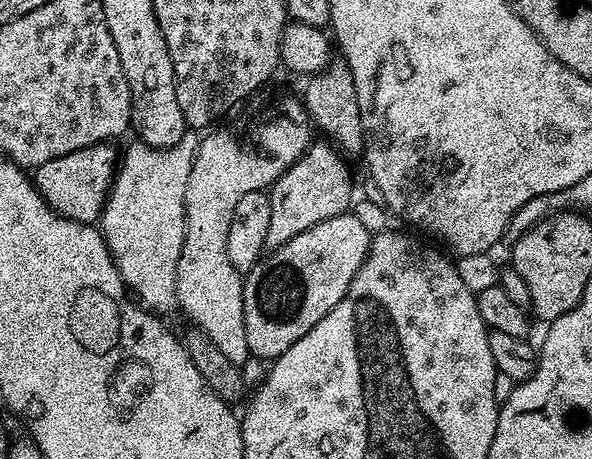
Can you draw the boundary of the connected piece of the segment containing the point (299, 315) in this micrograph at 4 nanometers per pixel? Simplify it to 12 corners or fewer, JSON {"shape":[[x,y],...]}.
{"shape":[[350,211],[272,248],[243,281],[251,356],[274,362],[371,251]]}

